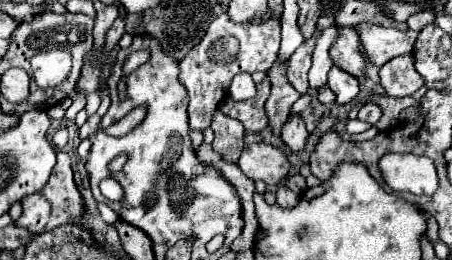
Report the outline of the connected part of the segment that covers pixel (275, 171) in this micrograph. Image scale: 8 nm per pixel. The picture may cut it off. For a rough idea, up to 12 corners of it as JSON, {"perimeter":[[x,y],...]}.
{"perimeter":[[246,143],[238,165],[254,181],[280,185],[286,155],[266,143]]}

